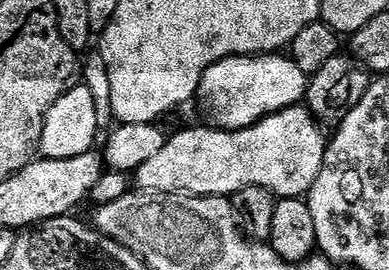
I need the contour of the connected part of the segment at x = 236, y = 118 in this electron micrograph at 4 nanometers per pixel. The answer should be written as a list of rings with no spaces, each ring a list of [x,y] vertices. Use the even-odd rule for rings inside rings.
[[[260,53],[254,57],[226,57],[210,65],[205,75],[201,75],[197,105],[200,105],[211,116],[212,126],[228,131],[248,129],[270,113],[279,113],[291,105],[300,104],[306,98],[308,80],[308,74],[303,73],[301,67],[297,67],[297,63],[293,63],[287,55]]]

